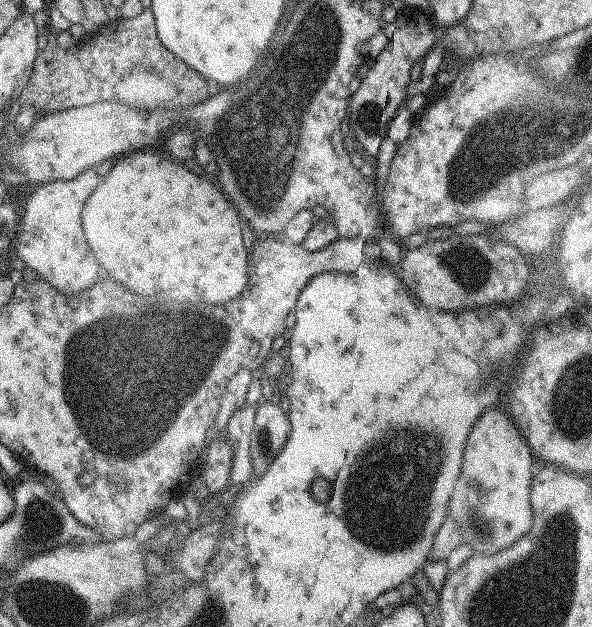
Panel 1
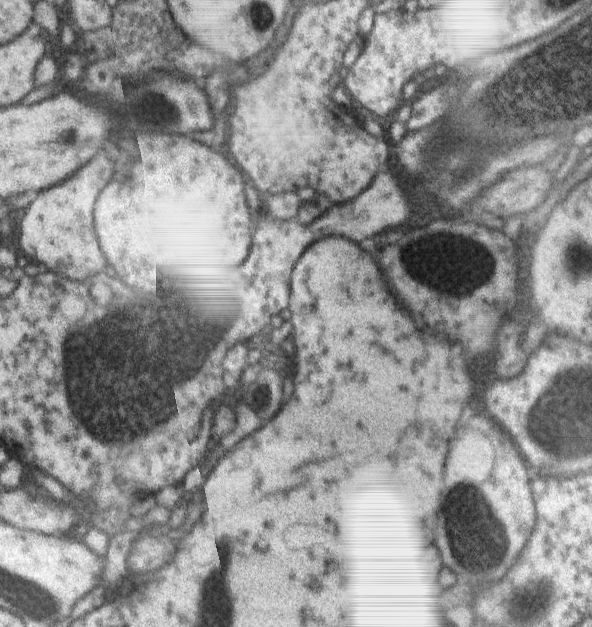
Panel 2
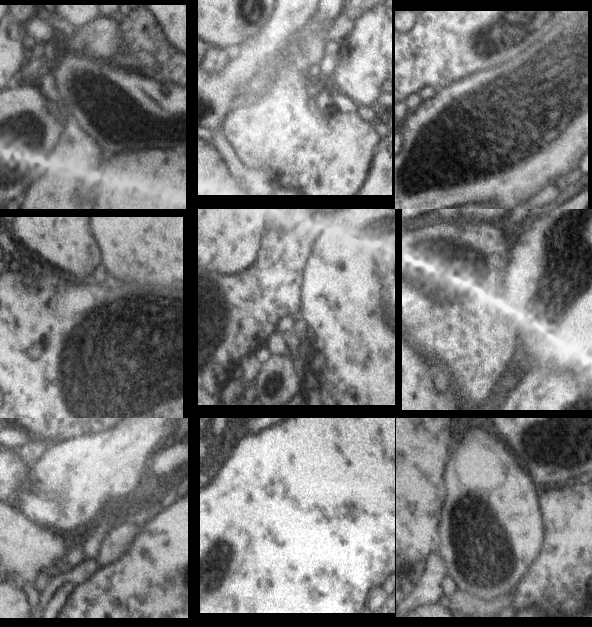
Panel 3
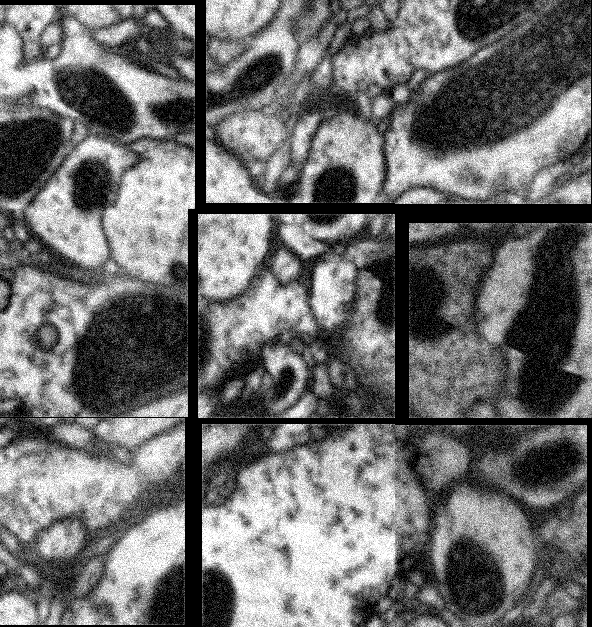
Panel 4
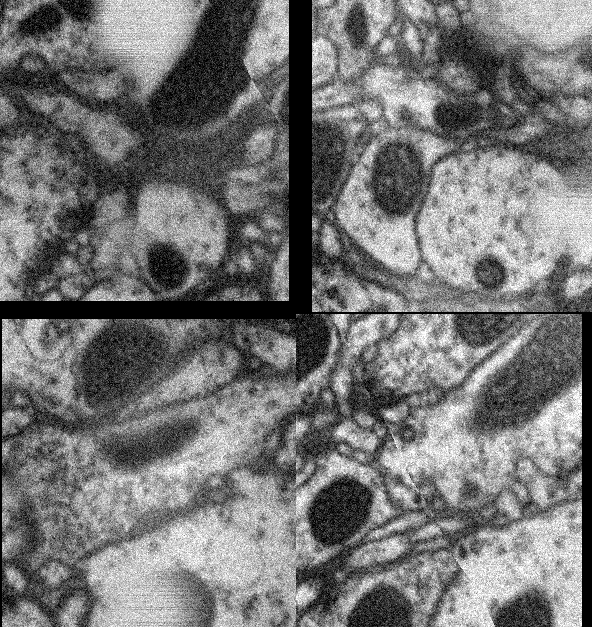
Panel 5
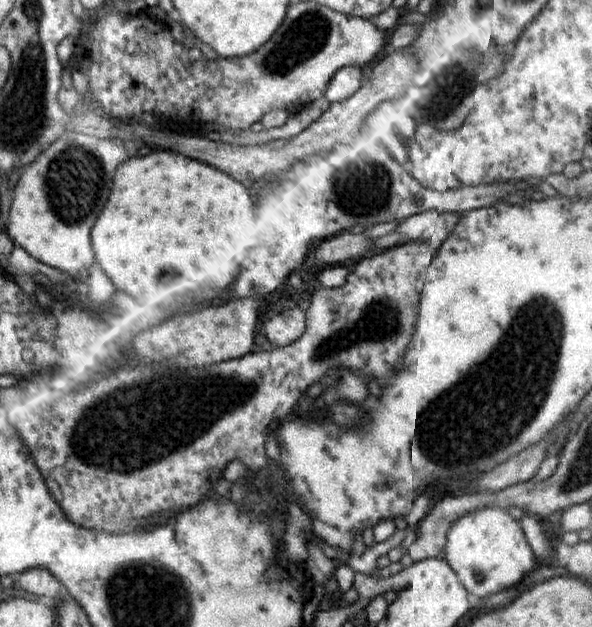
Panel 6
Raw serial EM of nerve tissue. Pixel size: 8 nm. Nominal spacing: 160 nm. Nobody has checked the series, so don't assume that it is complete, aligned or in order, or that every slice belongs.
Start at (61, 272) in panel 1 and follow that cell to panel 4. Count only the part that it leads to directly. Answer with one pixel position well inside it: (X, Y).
(65, 209)

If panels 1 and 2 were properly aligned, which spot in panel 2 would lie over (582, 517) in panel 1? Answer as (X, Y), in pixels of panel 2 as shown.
(579, 515)

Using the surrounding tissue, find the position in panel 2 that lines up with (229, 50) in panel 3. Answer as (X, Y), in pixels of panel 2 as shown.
(237, 54)

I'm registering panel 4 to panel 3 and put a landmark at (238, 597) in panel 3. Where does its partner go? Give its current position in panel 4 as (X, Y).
(244, 621)

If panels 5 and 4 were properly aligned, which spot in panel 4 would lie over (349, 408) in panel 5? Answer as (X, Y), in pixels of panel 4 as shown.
(350, 74)

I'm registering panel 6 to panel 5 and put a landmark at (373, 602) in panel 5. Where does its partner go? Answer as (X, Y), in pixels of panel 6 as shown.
(383, 287)

